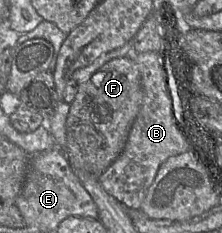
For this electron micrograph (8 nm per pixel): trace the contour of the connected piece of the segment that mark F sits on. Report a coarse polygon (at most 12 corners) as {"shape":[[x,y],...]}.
{"shape":[[130,56],[80,82],[63,151],[98,179],[142,103]]}

